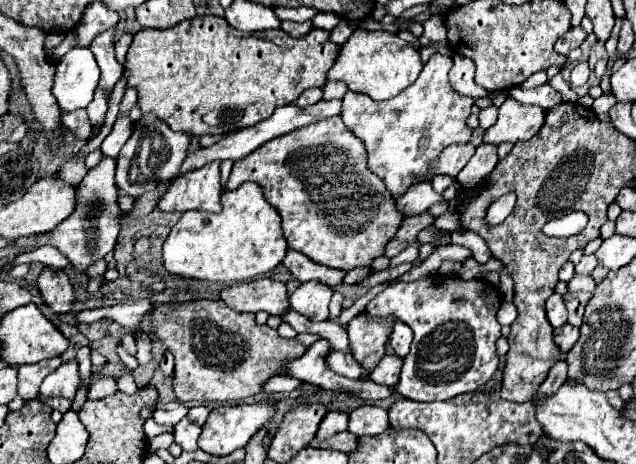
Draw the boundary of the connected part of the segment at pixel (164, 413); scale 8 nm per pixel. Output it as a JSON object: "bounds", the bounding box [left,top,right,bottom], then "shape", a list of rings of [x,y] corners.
{"bounds":[152,401,188,425],"shape":[[[172,401],[172,403],[166,403],[166,405],[158,405],[156,411],[152,413],[152,419],[154,419],[156,423],[174,425],[174,423],[178,423],[186,413],[188,413],[188,407],[184,407],[184,405],[178,403],[178,401]]]}

